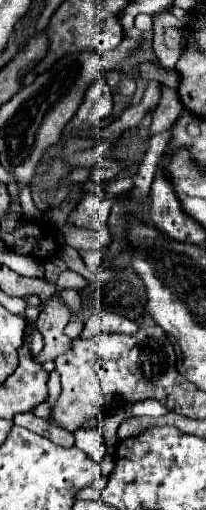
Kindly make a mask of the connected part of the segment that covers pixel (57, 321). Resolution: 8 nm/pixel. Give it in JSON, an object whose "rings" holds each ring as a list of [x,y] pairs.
{"rings":[[[56,296],[44,302],[44,310],[36,320],[36,328],[44,338],[44,350],[36,356],[40,364],[46,360],[54,360],[56,356],[68,350],[70,338],[64,336],[64,328],[68,320],[70,320],[70,310]]]}

